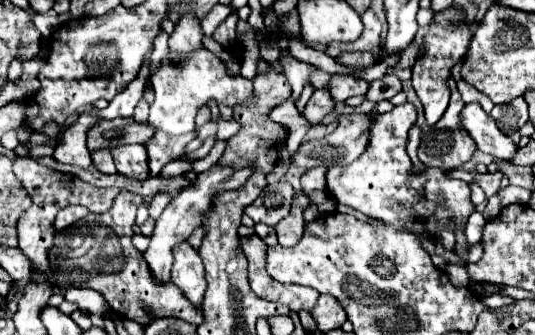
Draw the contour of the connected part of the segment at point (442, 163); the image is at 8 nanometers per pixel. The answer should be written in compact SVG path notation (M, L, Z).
M453 76L448 79L448 85L451 88L451 100L447 110L443 118L433 126L433 130L429 128L427 136L421 138L421 146L419 146L419 160L429 168L439 166L445 172L459 168L477 150L473 138L469 138L469 134L465 134L465 130L459 128L461 124L459 114L465 102L461 100Z

